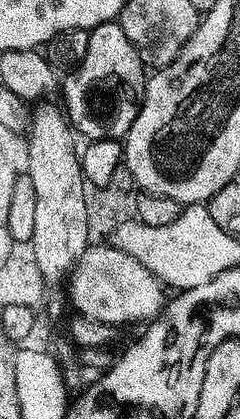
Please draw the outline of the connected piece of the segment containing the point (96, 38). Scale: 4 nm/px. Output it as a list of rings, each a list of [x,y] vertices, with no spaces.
[[[120,23],[104,24],[93,29],[89,33],[89,45],[87,46],[87,58],[72,73],[69,81],[63,84],[65,92],[64,111],[67,113],[69,123],[78,133],[86,137],[86,141],[95,140],[120,140],[124,141],[128,136],[131,126],[135,126],[135,118],[141,112],[141,101],[147,87],[147,68],[141,62],[140,55],[127,34],[121,29]]]

